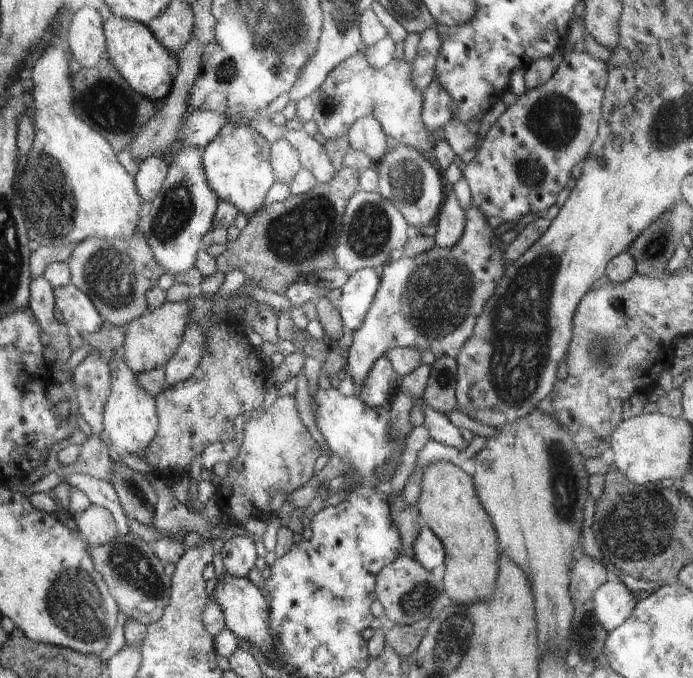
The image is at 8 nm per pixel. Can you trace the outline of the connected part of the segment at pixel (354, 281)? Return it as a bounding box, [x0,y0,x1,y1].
[336,268,379,332]

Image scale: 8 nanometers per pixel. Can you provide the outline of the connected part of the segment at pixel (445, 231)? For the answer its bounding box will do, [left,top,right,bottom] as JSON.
[435,190,465,248]

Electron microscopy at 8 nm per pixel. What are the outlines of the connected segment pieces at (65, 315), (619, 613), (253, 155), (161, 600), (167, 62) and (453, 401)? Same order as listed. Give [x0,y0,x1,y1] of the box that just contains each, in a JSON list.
[[53,284,104,334],[593,579,637,633],[202,120,276,217],[87,532,171,625],[103,15,179,104],[422,355,457,414]]

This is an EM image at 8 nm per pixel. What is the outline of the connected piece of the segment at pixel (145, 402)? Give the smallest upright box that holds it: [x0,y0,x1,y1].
[103,347,159,455]

